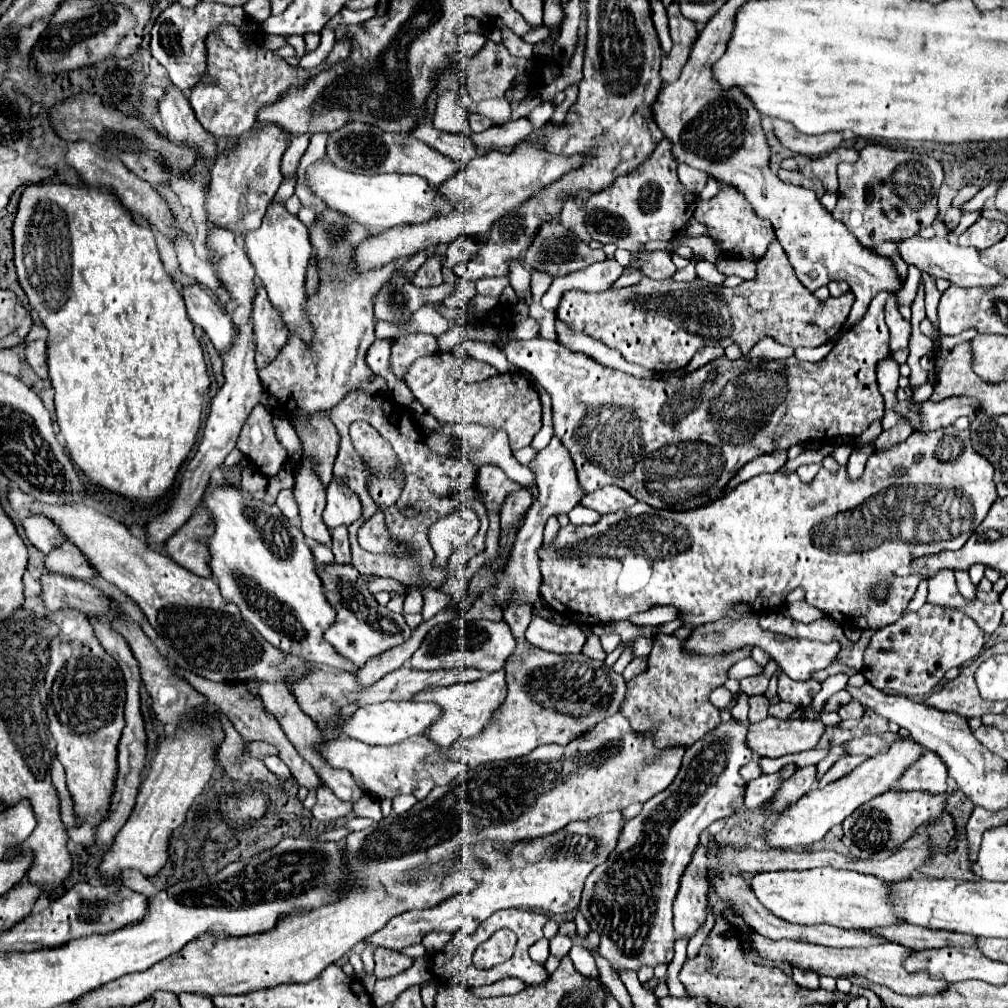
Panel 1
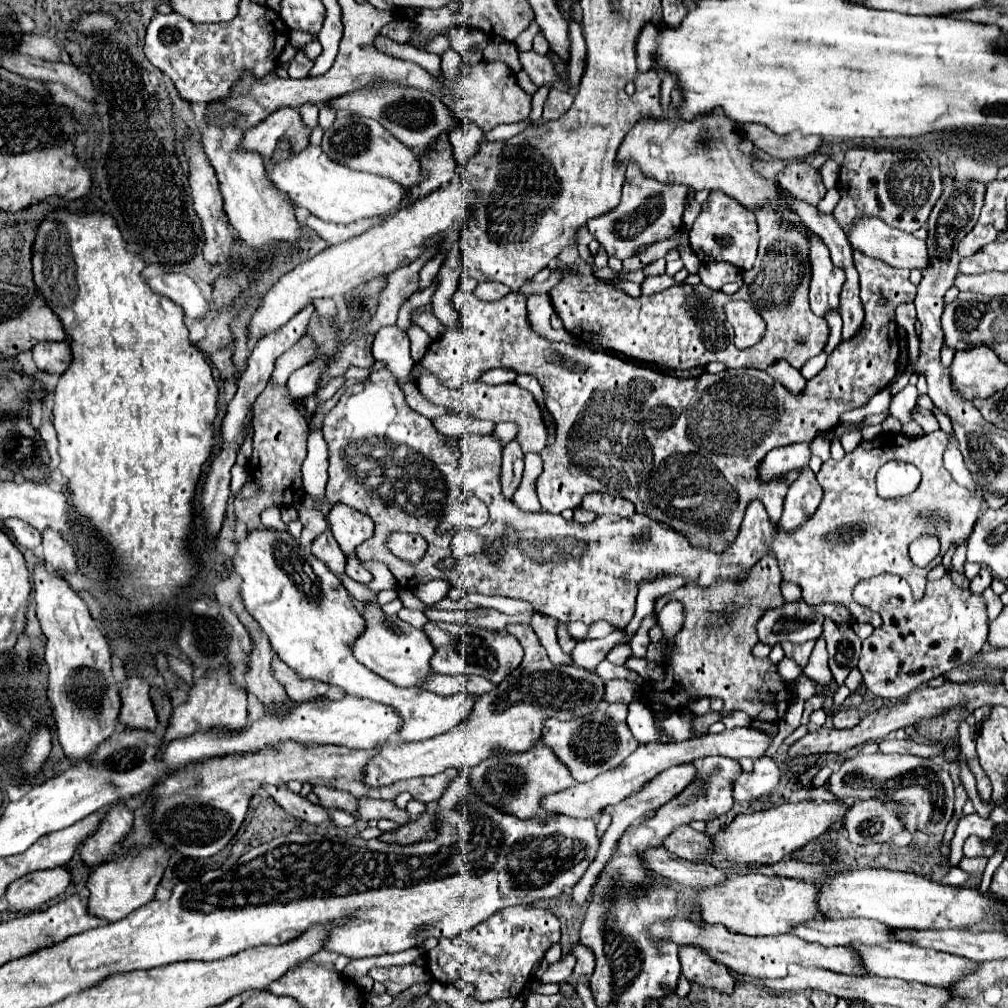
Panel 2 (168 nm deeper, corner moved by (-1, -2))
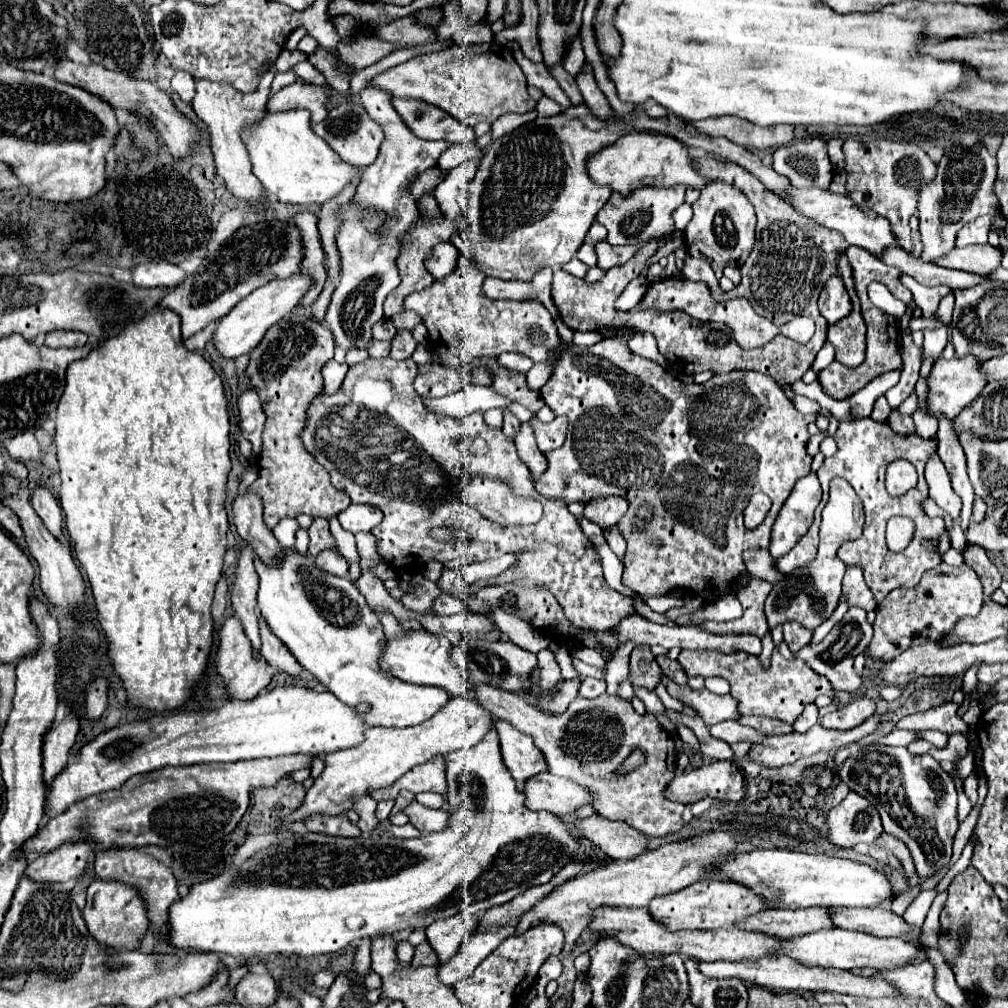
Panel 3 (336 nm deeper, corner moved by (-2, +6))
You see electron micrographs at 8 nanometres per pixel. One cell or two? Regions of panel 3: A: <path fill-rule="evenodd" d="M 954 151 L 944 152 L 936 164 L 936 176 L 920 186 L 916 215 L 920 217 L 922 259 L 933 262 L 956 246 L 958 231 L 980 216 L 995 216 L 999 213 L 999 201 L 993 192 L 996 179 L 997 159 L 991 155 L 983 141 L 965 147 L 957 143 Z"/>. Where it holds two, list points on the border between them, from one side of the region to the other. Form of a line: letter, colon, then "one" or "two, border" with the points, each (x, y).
A: one

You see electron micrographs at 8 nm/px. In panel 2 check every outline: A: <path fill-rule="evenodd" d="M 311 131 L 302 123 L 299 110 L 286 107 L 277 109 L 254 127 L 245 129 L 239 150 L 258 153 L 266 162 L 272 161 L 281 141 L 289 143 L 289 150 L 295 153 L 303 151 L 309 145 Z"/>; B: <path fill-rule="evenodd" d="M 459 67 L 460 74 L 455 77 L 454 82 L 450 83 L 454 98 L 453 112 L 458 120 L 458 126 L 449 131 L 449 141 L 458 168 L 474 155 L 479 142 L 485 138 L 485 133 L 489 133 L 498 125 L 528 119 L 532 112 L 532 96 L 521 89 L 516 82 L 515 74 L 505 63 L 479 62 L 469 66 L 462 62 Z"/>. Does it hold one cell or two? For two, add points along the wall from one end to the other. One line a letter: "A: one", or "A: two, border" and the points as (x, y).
A: one
B: two, border (458, 120), (468, 119), (472, 121), (484, 134)

